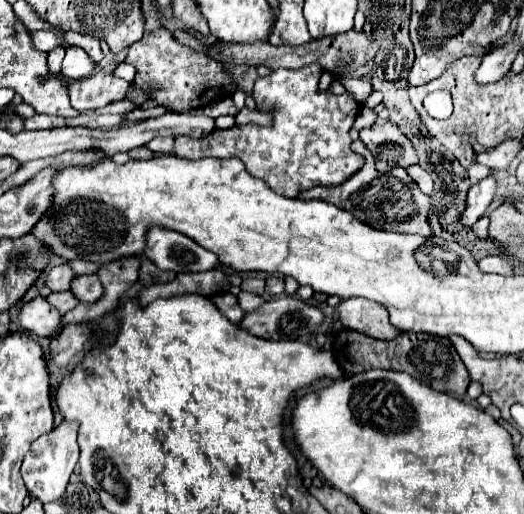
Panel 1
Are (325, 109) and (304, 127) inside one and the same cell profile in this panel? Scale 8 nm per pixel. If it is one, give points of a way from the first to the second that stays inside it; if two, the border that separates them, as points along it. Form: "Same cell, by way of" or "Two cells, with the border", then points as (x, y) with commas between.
Same cell, by way of (319, 123)

